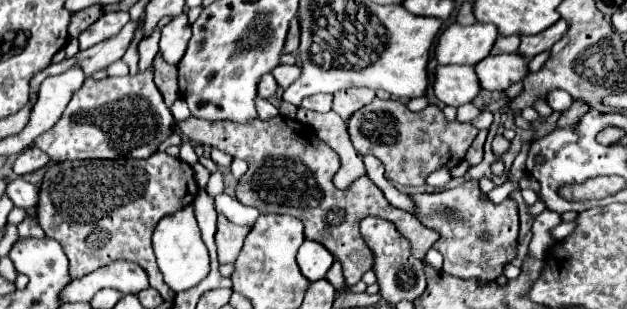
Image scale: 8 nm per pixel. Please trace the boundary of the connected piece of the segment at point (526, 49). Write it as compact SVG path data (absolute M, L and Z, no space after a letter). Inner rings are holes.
M560 18L560 22L556 22L556 26L550 26L548 30L544 30L540 34L522 36L522 42L520 42L518 52L522 56L526 56L526 58L534 58L536 54L550 50L564 36L566 30L568 30L568 22L564 18Z

